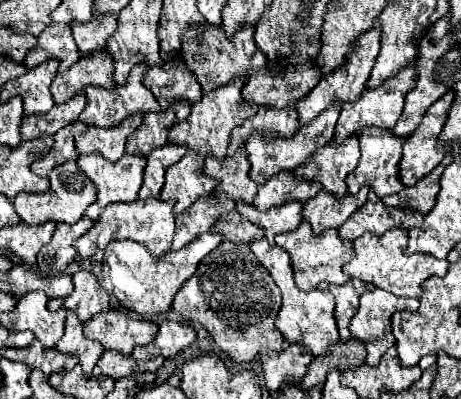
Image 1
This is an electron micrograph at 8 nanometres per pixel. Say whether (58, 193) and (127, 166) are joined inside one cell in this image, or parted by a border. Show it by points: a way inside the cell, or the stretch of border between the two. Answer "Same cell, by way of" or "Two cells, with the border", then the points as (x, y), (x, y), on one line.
Two cells, with the border (76, 161), (83, 174), (93, 182), (96, 190), (96, 200), (85, 210), (83, 217)

